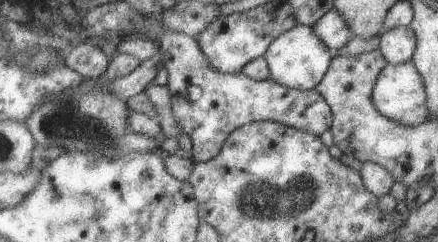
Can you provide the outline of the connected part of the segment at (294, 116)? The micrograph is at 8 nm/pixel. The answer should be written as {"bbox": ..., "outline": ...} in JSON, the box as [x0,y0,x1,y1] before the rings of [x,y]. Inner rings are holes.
{"bbox":[156,33,334,162],"outline":[[[163,33],[156,41],[169,74],[168,87],[177,124],[193,141],[195,162],[212,161],[220,155],[232,134],[249,123],[277,121],[314,135],[331,129],[334,115],[330,103],[317,91],[295,90],[274,80],[255,81],[241,73],[221,73],[211,67],[195,36],[187,33]]]}

